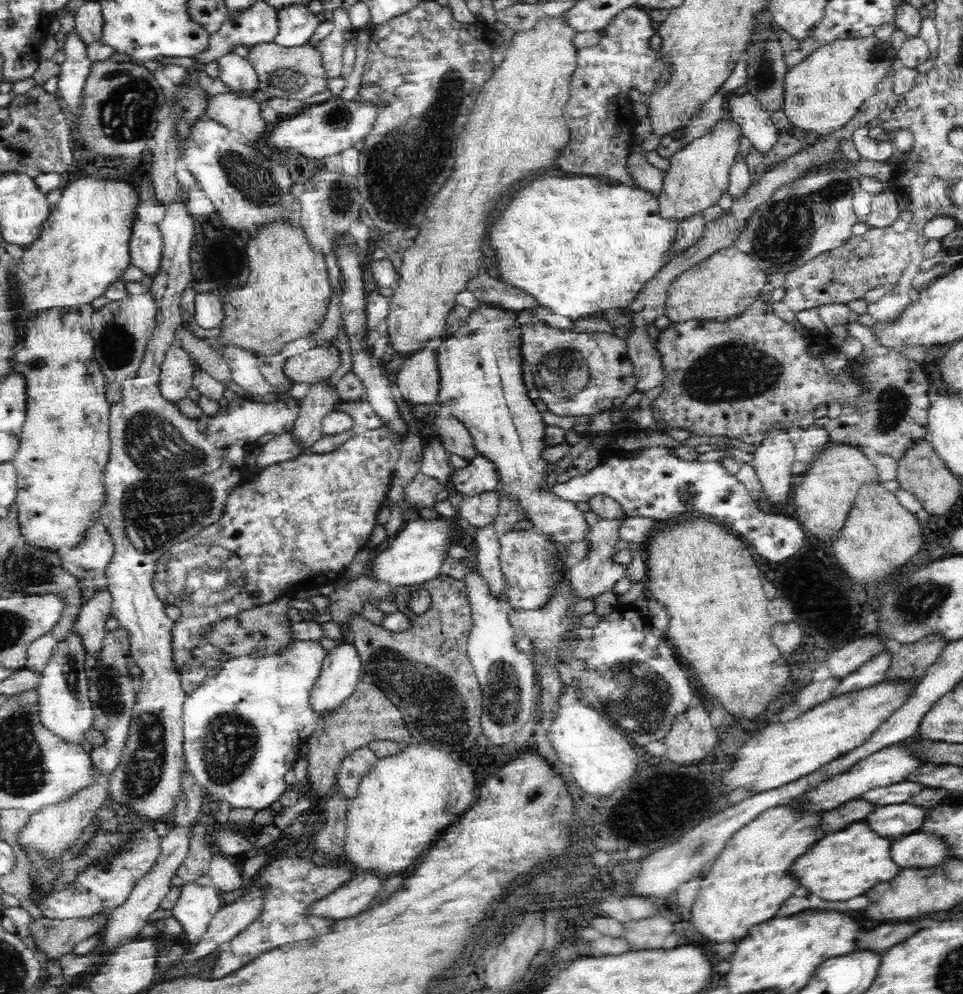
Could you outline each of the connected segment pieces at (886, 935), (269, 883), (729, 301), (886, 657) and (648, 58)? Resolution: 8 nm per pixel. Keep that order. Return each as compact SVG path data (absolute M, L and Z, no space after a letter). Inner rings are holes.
M900 922L900 924L880 924L878 928L866 932L862 940L856 942L856 950L870 950L876 953L888 950L892 944L900 944L900 940L906 940L908 936L916 934L918 928L914 922Z
M294 858L273 859L256 878L256 886L260 886L261 898L264 899L260 916L237 934L220 950L218 962L212 970L212 978L224 978L244 964L252 962L262 952L274 950L292 943L300 943L315 936L326 934L331 930L336 919L324 916L311 916L310 906L315 900L323 899L337 888L348 884L354 872L342 866L318 866L314 862L296 862Z
M735 245L721 248L672 280L668 286L665 315L671 323L685 320L729 321L746 311L760 297L768 282L768 273L755 263L752 256L738 250Z
M882 651L880 654L873 656L864 665L848 673L840 684L834 688L832 696L846 695L852 691L859 691L884 681L884 676L890 668L892 653Z
M628 6L608 22L606 36L602 36L602 40L577 49L577 66L569 81L569 98L563 110L569 140L557 153L556 168L575 175L598 178L600 174L600 177L616 178L625 186L636 186L624 170L630 143L634 142L632 130L639 123L632 116L628 90L651 94L671 78L671 61L663 60L662 52L648 48L648 40L655 34L650 25L652 21L646 10L640 10L640 6Z

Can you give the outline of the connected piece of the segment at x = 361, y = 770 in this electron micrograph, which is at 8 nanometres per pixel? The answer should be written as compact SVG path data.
M370 747L353 749L339 764L337 771L337 784L342 791L343 797L348 798L356 796L357 785L360 784L360 778L364 777L372 764L376 764L378 756Z

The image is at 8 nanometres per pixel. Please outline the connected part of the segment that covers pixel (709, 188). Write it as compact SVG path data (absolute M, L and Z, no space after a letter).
M722 117L709 130L708 134L686 144L679 152L672 154L667 162L670 170L664 178L664 186L659 195L659 214L665 220L680 224L690 216L716 206L722 194L727 192L729 174L736 163L740 150L742 129L731 118Z

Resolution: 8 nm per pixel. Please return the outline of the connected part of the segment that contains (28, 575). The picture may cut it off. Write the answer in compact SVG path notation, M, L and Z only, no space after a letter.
M27 542L20 543L10 550L10 556L4 564L4 585L5 595L12 594L14 591L22 591L29 595L45 595L60 593L66 599L66 606L60 614L58 622L54 624L51 631L52 637L57 643L65 640L66 633L72 630L73 625L77 621L77 616L83 604L81 595L82 590L79 589L78 579L74 575L65 571L60 564L60 552L58 550L46 550L37 546L30 546Z

